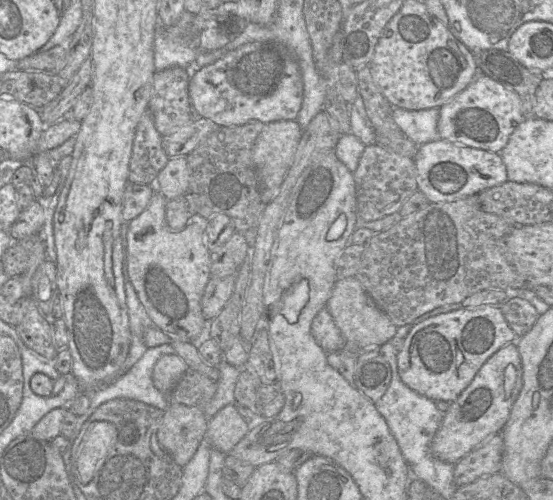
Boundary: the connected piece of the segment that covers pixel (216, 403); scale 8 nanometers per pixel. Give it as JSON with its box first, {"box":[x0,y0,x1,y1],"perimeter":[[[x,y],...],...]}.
{"box":[203,360,241,419],"perimeter":[[[225,360],[219,363],[217,367],[220,372],[220,377],[217,380],[217,391],[203,410],[208,419],[223,407],[235,403],[234,390],[241,373],[241,369],[234,367]]]}

